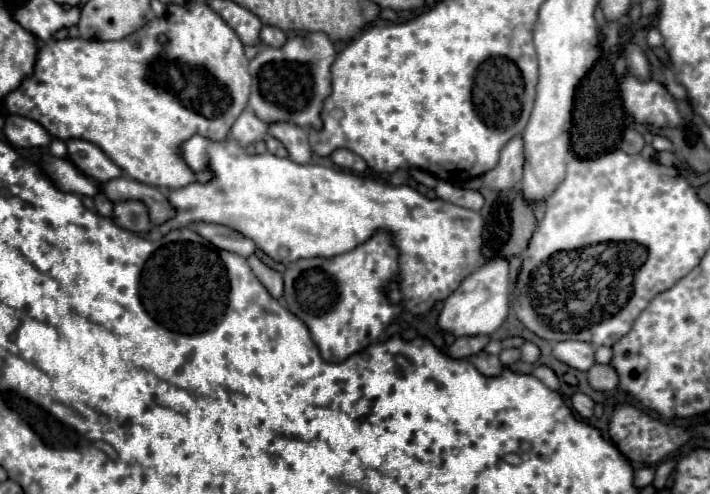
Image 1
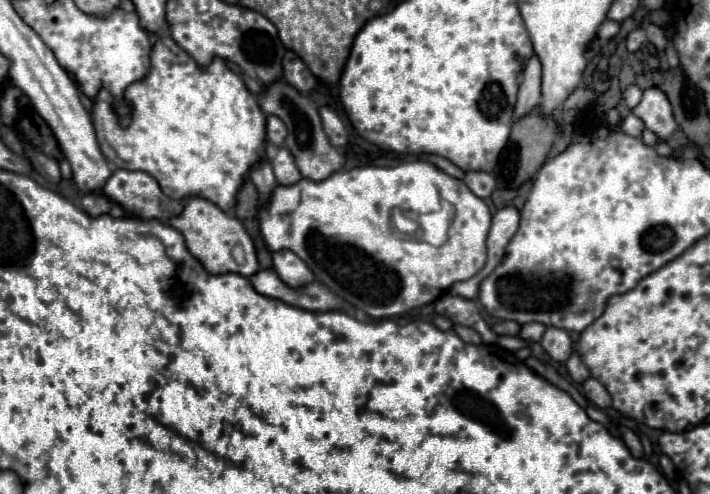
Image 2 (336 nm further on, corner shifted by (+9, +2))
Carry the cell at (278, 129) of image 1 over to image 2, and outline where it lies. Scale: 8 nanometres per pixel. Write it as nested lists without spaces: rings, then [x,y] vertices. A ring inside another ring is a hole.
[[[279,148],[279,152],[271,160],[271,166],[275,172],[277,184],[281,184],[281,186],[291,186],[291,184],[297,184],[301,180],[301,174],[295,166],[295,160],[287,148]]]

